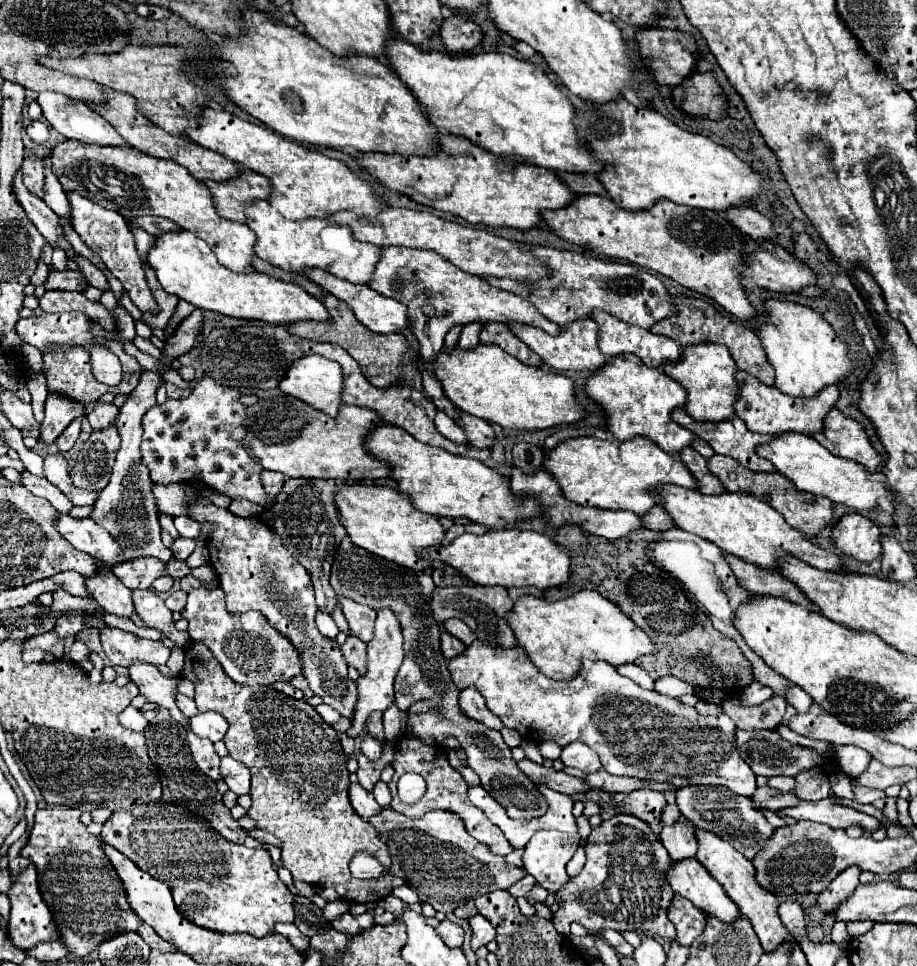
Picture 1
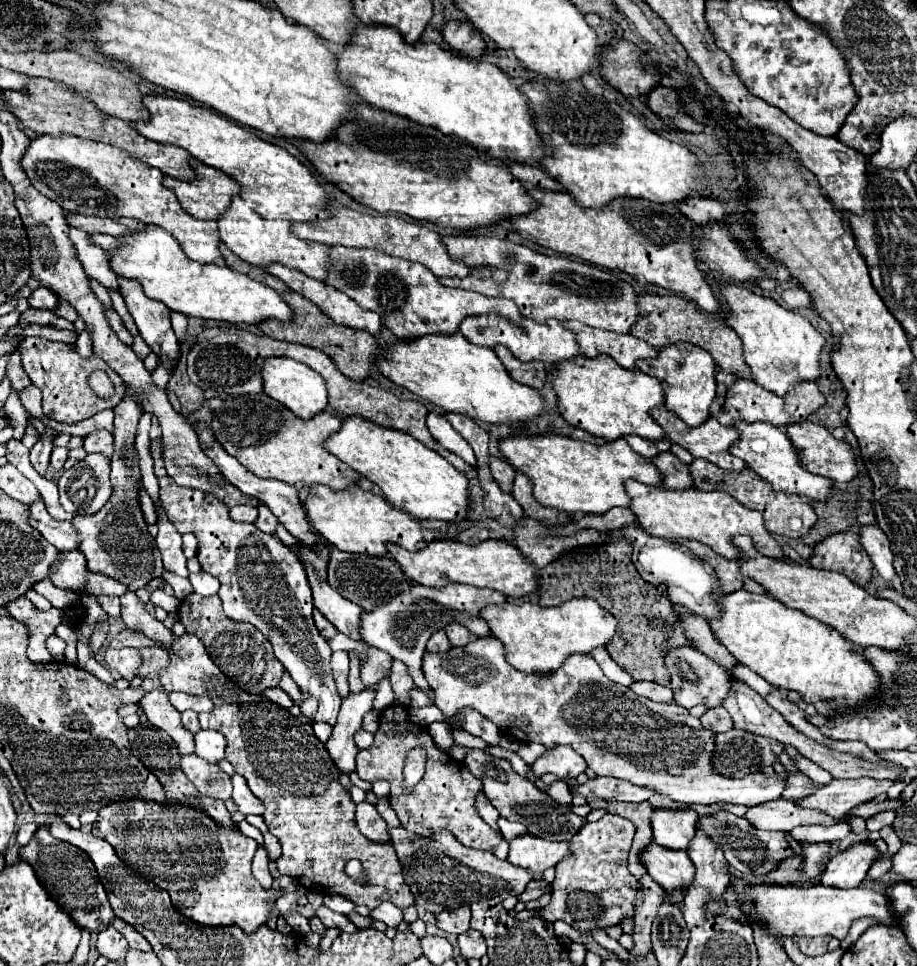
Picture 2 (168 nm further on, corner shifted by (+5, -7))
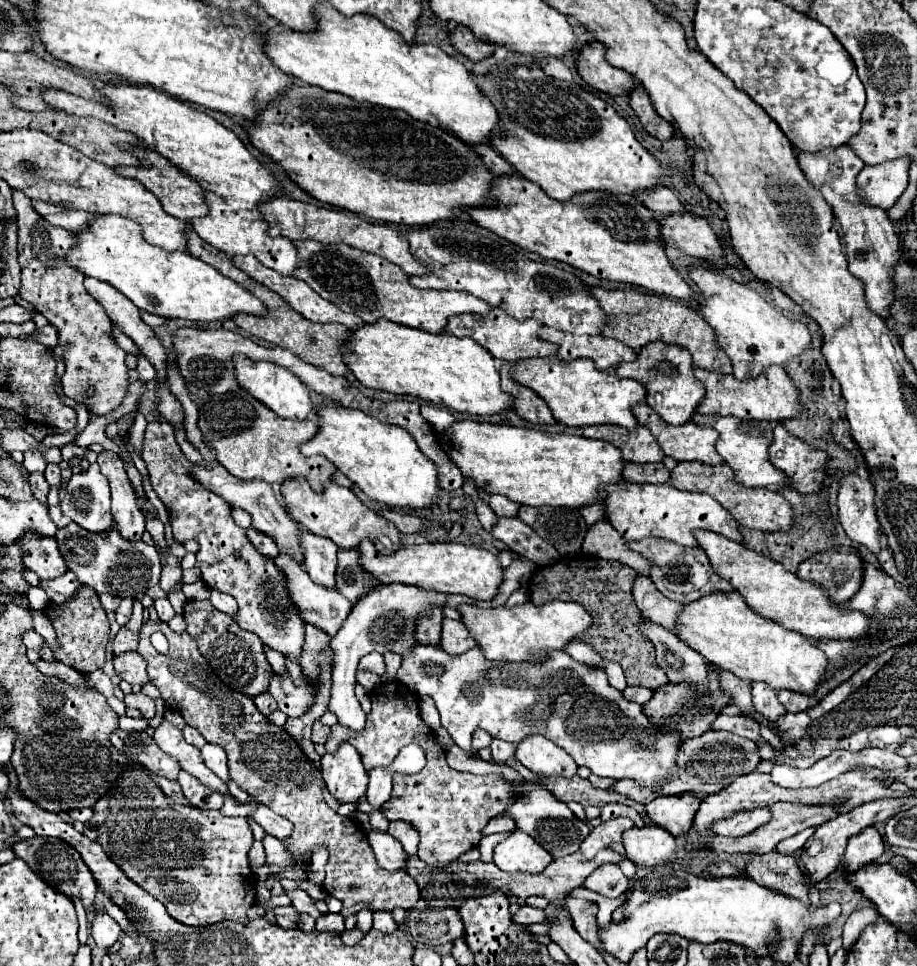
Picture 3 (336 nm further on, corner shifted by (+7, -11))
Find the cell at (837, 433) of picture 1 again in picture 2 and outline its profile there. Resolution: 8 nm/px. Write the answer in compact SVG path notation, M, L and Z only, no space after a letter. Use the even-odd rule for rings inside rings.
M804 421L804 423L788 425L786 427L786 435L792 441L796 453L800 455L800 463L810 473L818 473L818 475L822 475L826 479L832 479L834 483L846 483L846 481L852 481L858 475L858 467L856 467L856 461L852 457L850 445L846 441L838 441L818 421Z

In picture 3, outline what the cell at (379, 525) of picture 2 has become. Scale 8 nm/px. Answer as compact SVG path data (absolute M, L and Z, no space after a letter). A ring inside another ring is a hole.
M290 479L286 485L280 487L284 505L290 509L292 517L302 523L308 531L316 533L318 537L332 539L340 549L356 549L362 539L372 539L376 549L382 555L396 553L402 547L402 533L394 523L388 523L380 513L368 509L348 487L340 487L336 483L326 485L326 493L316 493L310 489L308 481L302 479Z

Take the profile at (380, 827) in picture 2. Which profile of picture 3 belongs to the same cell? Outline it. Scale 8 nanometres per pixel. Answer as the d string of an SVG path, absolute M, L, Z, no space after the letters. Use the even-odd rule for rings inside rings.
M372 829L372 831L368 831L368 843L376 855L376 861L384 869L388 869L388 871L404 869L408 855L402 849L402 845L398 845L398 841L394 841L394 837L390 837L390 833Z

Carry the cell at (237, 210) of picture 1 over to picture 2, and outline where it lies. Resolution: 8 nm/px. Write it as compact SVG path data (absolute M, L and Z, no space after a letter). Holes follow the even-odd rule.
M196 159L190 161L190 167L196 175L194 181L180 181L164 175L164 185L176 193L182 209L188 209L190 215L216 219L230 205L232 197L238 195L240 187L222 171L202 165Z

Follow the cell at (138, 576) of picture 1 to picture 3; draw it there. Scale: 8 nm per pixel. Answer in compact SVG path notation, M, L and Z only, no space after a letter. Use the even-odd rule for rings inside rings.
M64 573L62 577L40 581L40 587L46 591L46 595L50 597L52 603L60 605L60 603L68 601L70 597L74 597L74 593L78 593L82 583L78 581L78 577L74 577L74 573Z

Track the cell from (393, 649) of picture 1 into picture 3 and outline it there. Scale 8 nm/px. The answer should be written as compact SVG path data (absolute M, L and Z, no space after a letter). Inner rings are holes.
M342 743L334 753L324 753L320 763L326 789L340 803L358 803L368 785L368 773L364 771L358 751L350 743Z

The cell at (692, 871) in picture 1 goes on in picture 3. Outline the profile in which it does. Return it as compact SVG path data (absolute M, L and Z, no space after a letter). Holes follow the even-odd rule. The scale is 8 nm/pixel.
M646 825L624 833L624 847L628 859L638 869L664 869L676 861L676 841L660 827Z

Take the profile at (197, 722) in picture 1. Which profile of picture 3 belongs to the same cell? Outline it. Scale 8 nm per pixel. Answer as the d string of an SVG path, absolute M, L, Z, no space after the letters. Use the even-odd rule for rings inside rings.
M206 743L202 747L202 759L206 763L206 767L210 767L222 781L228 781L228 765L226 765L226 753L220 745L210 745Z

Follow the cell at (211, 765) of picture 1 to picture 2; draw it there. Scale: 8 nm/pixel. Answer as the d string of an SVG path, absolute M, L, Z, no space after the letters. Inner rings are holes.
M192 753L188 757L182 757L180 767L202 795L212 799L222 799L222 801L230 799L232 781L218 765L212 765Z

